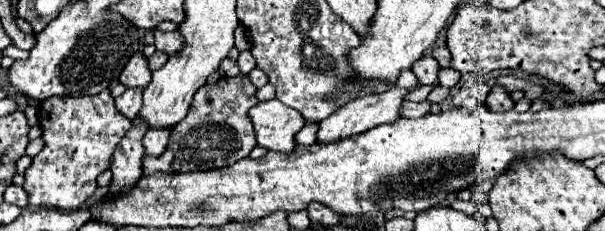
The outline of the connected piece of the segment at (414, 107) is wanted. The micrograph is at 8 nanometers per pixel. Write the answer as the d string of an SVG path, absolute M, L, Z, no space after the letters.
M404 101L402 107L400 107L400 117L420 117L420 115L426 115L428 111L430 111L430 103L428 101L422 101L422 103Z

